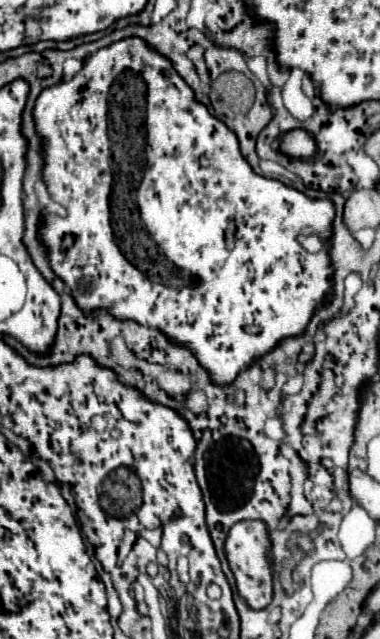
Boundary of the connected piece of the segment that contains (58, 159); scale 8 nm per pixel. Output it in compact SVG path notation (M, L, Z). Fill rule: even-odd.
M132 36L132 38L118 40L106 48L100 48L98 52L94 52L90 58L84 60L82 70L72 80L62 80L50 88L44 88L44 92L36 100L34 120L36 120L36 130L44 140L46 160L44 160L42 174L44 174L48 194L56 202L60 202L68 212L66 218L46 214L44 224L40 228L40 240L50 248L48 258L52 270L66 282L66 286L72 290L76 304L84 312L90 312L92 308L104 308L120 320L130 318L142 326L160 328L174 342L188 346L198 358L198 362L210 372L216 384L228 384L236 378L240 370L248 368L256 358L270 352L278 344L278 340L282 340L284 336L296 336L304 332L308 320L312 318L312 312L316 310L316 304L320 304L320 300L324 300L324 296L332 292L328 240L332 230L334 204L330 200L310 200L306 194L298 192L292 186L254 174L254 170L238 150L236 134L224 122L214 118L204 104L196 104L194 92L176 74L172 62L160 52L156 52L154 48L150 48L142 38ZM300 232L318 234L324 242L324 250L316 256L310 256L296 242L296 236ZM68 234L74 236L74 242L72 246L64 248L62 244Z

